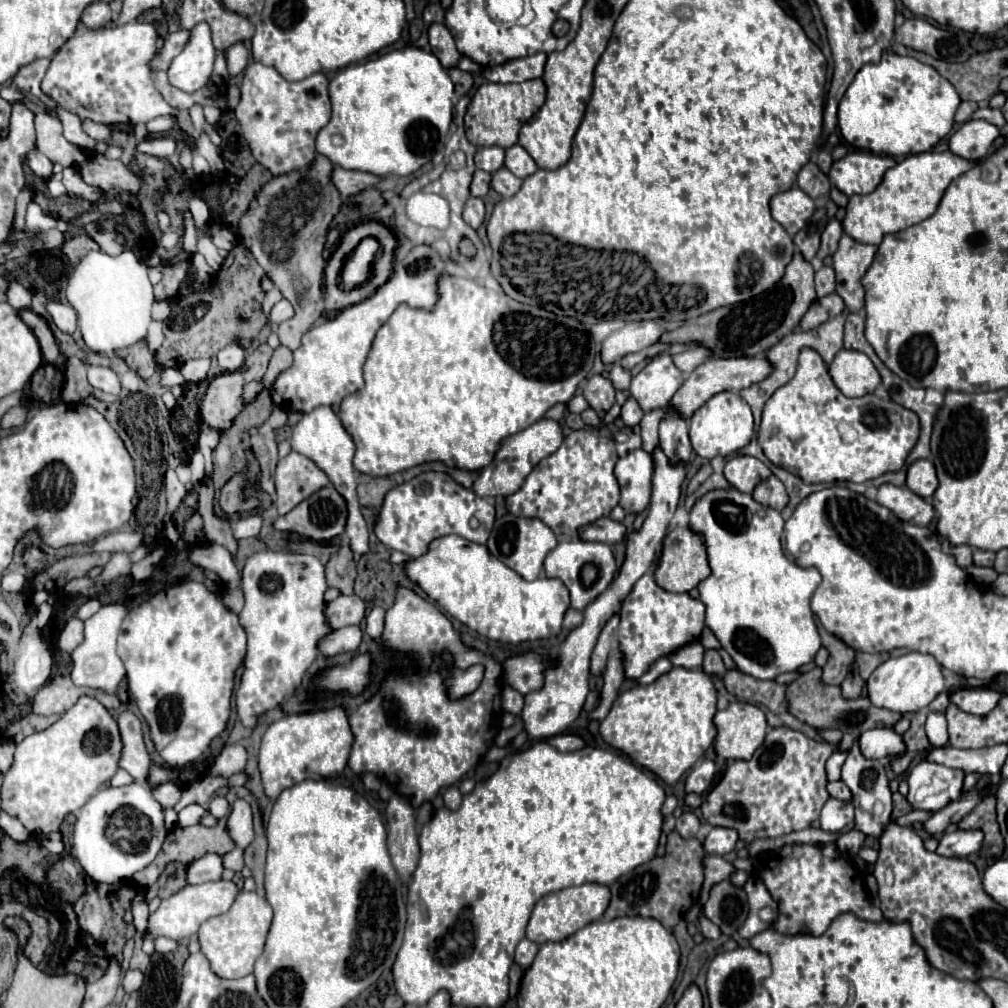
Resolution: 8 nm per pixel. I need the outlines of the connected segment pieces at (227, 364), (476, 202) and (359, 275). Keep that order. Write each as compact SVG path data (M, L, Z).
M222 348L218 352L218 364L222 370L234 372L242 368L242 356L244 356L244 348Z
M470 198L464 206L464 220L474 228L478 230L484 222L484 216L486 216L486 208L484 208L484 202L482 198Z
M364 238L354 248L354 252L346 258L342 272L340 272L344 290L354 290L368 282L368 278L372 274L372 262L374 262L378 250L380 250L380 244L376 238Z

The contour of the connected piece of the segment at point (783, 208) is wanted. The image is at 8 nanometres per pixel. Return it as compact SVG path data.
M794 186L788 192L776 194L770 200L770 208L772 208L774 220L780 222L790 236L794 236L800 228L804 228L808 218L814 214L816 206L806 192Z

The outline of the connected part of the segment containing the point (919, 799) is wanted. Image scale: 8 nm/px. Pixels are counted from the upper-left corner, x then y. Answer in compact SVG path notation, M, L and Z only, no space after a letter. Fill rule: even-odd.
M922 760L908 774L910 792L906 800L916 810L940 810L962 796L964 772Z

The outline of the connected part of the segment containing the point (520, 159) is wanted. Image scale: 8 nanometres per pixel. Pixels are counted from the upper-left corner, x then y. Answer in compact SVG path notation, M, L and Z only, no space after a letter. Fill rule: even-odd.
M512 146L512 148L508 148L506 150L506 162L504 162L504 166L514 174L514 176L518 176L518 178L528 178L528 176L532 176L532 172L536 172L538 170L538 166L536 166L536 162L530 158L530 154L522 148L522 146Z

